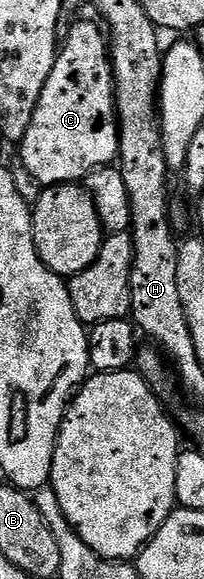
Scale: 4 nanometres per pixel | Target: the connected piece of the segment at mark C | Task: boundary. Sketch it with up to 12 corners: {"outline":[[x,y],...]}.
{"outline":[[64,35],[19,160],[80,183],[120,146],[109,44]]}

